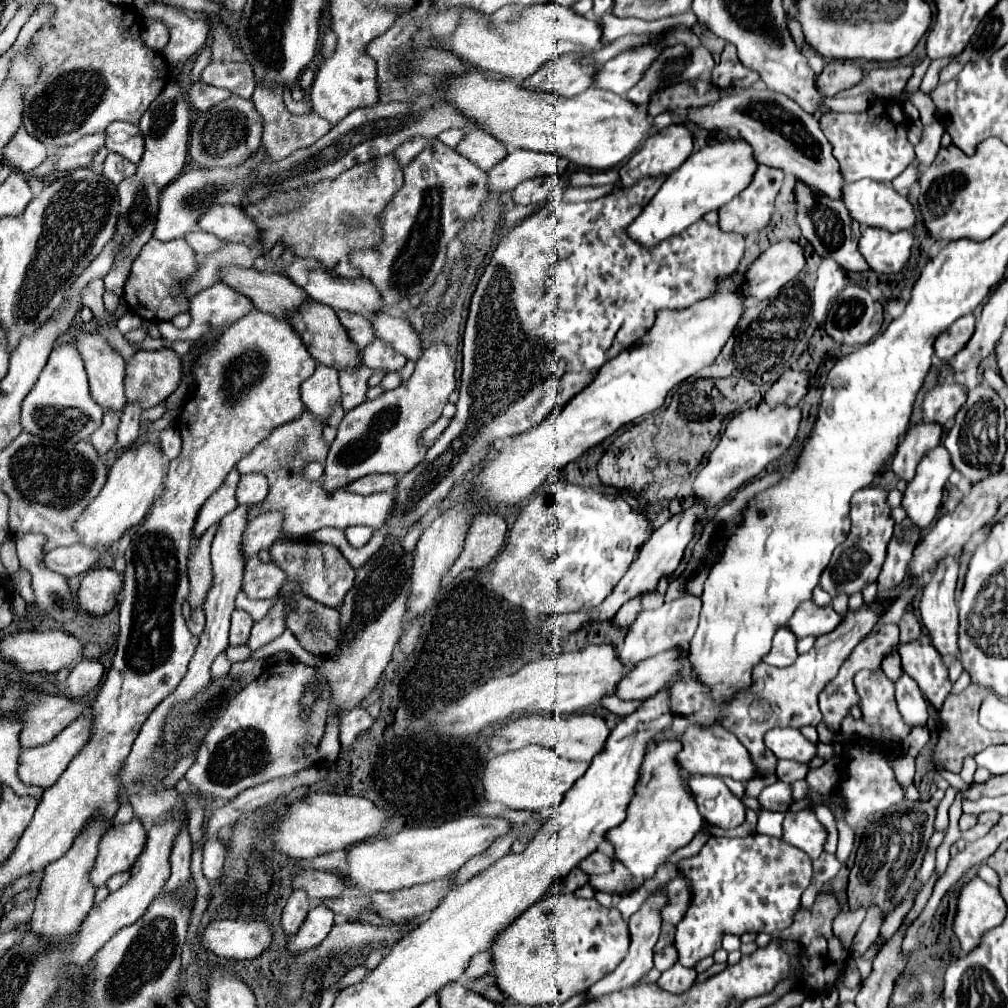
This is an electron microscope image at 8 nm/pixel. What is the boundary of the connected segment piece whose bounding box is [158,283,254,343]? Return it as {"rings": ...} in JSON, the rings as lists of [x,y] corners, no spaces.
{"rings":[[[214,283],[212,287],[204,289],[204,291],[198,291],[192,299],[190,299],[190,317],[192,317],[192,323],[186,327],[186,329],[176,329],[172,323],[158,323],[158,329],[160,329],[160,335],[162,339],[174,343],[174,341],[198,341],[200,337],[204,337],[206,333],[212,331],[222,331],[226,329],[228,325],[232,325],[234,321],[238,321],[240,317],[248,315],[250,311],[254,309],[252,301],[248,297],[244,297],[242,293],[230,289],[228,285],[224,283]]]}

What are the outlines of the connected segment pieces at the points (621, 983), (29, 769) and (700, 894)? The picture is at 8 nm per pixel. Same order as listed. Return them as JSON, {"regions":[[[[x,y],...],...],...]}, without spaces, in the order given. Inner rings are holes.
{"regions":[[[[660,885],[656,891],[652,891],[648,895],[648,899],[642,903],[642,907],[630,917],[630,951],[628,951],[626,959],[612,973],[608,973],[606,977],[602,977],[598,983],[594,983],[588,989],[588,999],[612,993],[614,989],[622,989],[626,985],[634,985],[634,981],[638,983],[654,967],[654,963],[652,963],[652,957],[654,957],[652,947],[656,945],[656,941],[660,937],[660,927],[662,927],[662,915],[660,913],[662,913],[664,905],[668,903],[668,897],[664,895],[664,887],[666,885]]],[[[86,713],[82,717],[78,717],[76,721],[72,721],[62,733],[58,733],[52,741],[48,741],[46,745],[34,747],[34,749],[26,749],[20,753],[20,767],[18,767],[18,775],[26,785],[38,785],[42,789],[52,787],[58,777],[62,775],[62,771],[68,767],[68,763],[82,751],[82,747],[90,741],[92,735],[92,723],[94,723],[94,715]]],[[[748,835],[748,837],[710,837],[702,851],[696,857],[682,859],[678,863],[680,873],[692,883],[692,903],[684,919],[676,925],[676,949],[682,965],[694,967],[700,959],[712,955],[724,935],[742,935],[746,931],[780,931],[786,929],[792,921],[794,909],[800,905],[800,895],[810,885],[812,879],[812,859],[806,857],[800,849],[786,845],[782,839],[766,835]]]]}

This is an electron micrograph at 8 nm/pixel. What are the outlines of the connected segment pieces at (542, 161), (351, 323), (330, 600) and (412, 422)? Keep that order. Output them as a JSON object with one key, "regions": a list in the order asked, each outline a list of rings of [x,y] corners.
{"regions":[[[[526,149],[510,151],[504,161],[488,171],[488,189],[490,191],[508,191],[518,183],[542,177],[542,175],[562,175],[570,165],[570,159],[558,157],[552,153],[534,153]]],[[[338,311],[336,313],[340,323],[344,325],[344,329],[348,331],[350,341],[356,345],[358,353],[362,353],[366,349],[368,343],[372,343],[374,333],[372,333],[372,325],[366,317],[360,317],[358,313],[346,313],[346,311]]],[[[278,539],[270,547],[272,561],[280,565],[290,581],[300,581],[302,591],[312,597],[314,601],[338,609],[346,597],[346,593],[354,585],[354,569],[352,565],[342,557],[342,553],[334,545],[324,545],[324,543],[308,543],[308,541],[284,541]]],[[[432,343],[416,361],[416,369],[408,381],[402,381],[398,389],[386,391],[374,401],[364,401],[344,415],[324,463],[322,489],[332,493],[372,473],[408,473],[414,469],[426,455],[426,447],[418,445],[418,437],[438,421],[454,389],[456,379],[450,349],[446,343]]]]}

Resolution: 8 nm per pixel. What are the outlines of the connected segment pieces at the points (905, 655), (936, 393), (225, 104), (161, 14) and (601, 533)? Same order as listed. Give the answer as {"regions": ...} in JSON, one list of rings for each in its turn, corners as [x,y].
{"regions":[[[[922,631],[918,639],[900,645],[898,653],[902,657],[904,673],[918,683],[920,691],[938,713],[952,689],[952,683],[948,679],[948,669],[944,667],[942,657],[934,649],[928,633]]],[[[938,383],[934,389],[930,389],[922,403],[924,421],[936,421],[944,425],[948,419],[952,419],[966,403],[966,385],[960,383]]],[[[238,95],[228,97],[218,103],[214,109],[200,113],[200,117],[192,125],[190,133],[190,157],[200,167],[222,167],[222,165],[240,165],[260,147],[264,131],[264,119],[256,111],[254,101],[242,99]]],[[[150,5],[146,11],[150,11],[152,19],[162,19],[170,29],[170,41],[162,49],[162,55],[168,61],[168,65],[186,61],[204,45],[208,35],[206,19],[192,21],[174,7],[164,7],[164,5]]],[[[554,483],[520,511],[510,531],[508,545],[490,565],[494,591],[506,601],[538,615],[560,615],[598,607],[624,577],[632,559],[638,555],[638,547],[650,537],[650,519],[652,515],[648,511],[632,509],[622,495],[604,495],[578,485]]]]}

